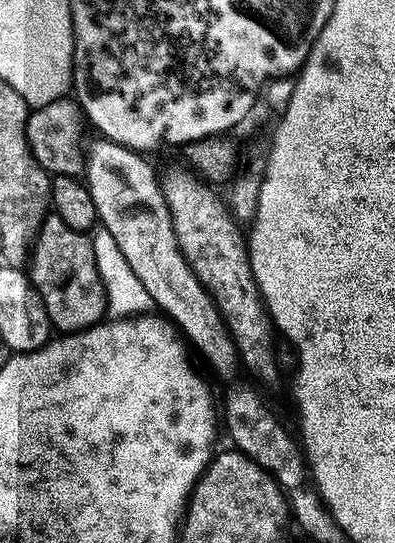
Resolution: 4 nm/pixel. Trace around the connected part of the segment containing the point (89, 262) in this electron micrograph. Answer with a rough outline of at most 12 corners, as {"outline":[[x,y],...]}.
{"outline":[[44,218],[31,285],[60,333],[107,316],[91,236]]}

